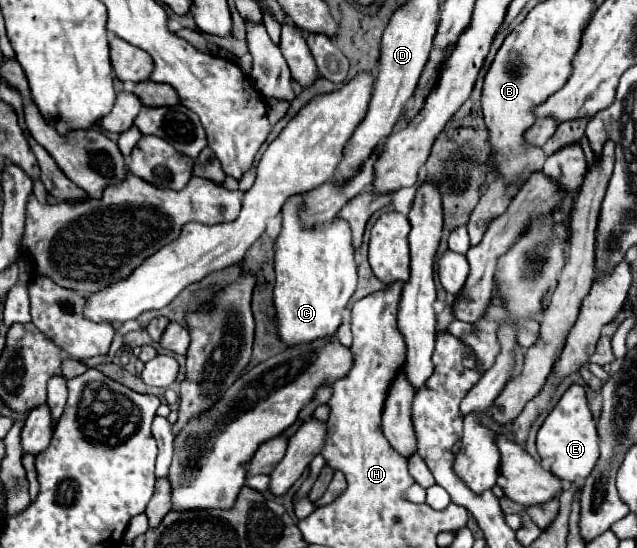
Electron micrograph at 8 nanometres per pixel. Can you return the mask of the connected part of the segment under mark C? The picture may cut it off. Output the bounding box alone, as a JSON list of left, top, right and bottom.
[275,195,357,345]

